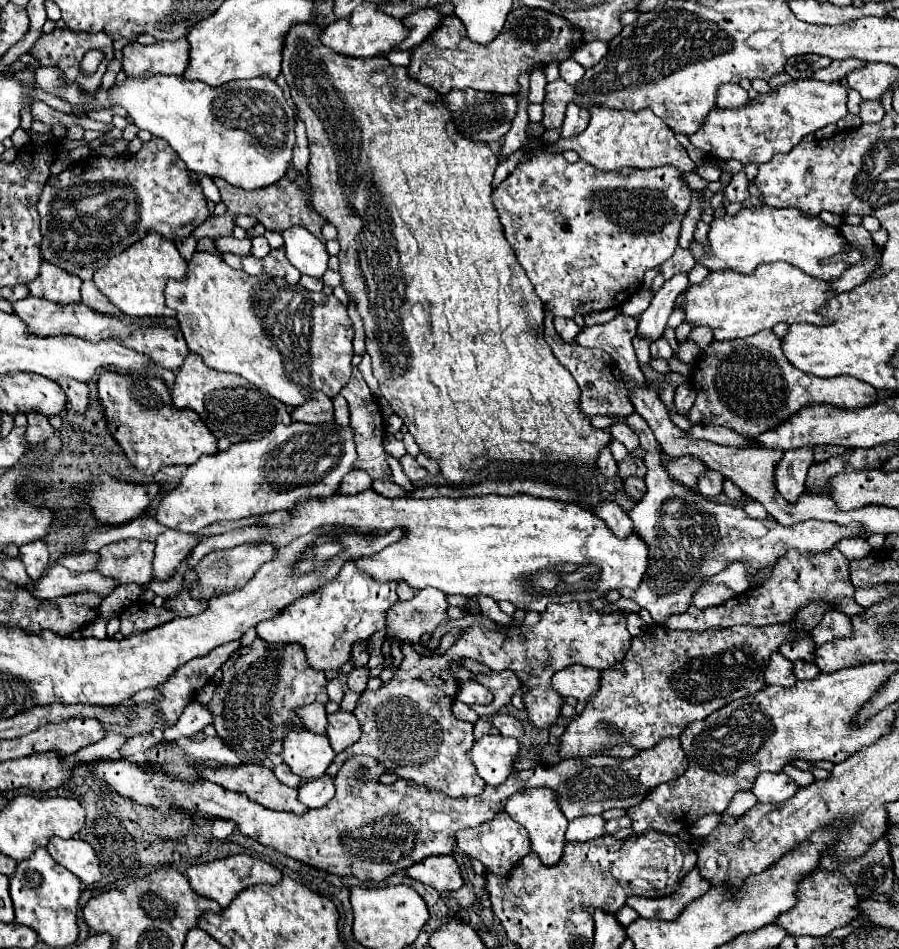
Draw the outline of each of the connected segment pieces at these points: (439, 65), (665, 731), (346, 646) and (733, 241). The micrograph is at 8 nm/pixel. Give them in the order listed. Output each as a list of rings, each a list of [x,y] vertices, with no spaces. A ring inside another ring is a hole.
[[[529,7],[513,9],[505,21],[503,31],[495,41],[487,45],[473,43],[463,31],[463,23],[455,17],[443,17],[437,29],[421,43],[411,49],[411,63],[407,67],[409,77],[433,87],[439,93],[451,89],[479,89],[501,95],[517,95],[517,77],[529,71],[533,65],[549,65],[571,57],[569,45],[581,41],[577,31],[571,31],[565,19],[549,15],[547,11],[531,11]]]
[[[807,603],[791,625],[737,625],[705,633],[671,631],[663,625],[647,627],[639,637],[633,637],[621,663],[601,671],[597,695],[565,729],[559,753],[563,759],[591,755],[627,739],[639,749],[651,749],[661,739],[679,737],[689,723],[701,721],[727,703],[763,689],[763,667],[767,667],[769,655],[791,639],[793,627],[811,631],[827,611],[829,603]]]
[[[347,561],[337,577],[319,591],[297,599],[283,615],[259,623],[257,637],[265,643],[299,643],[305,649],[307,663],[315,671],[331,671],[343,667],[351,659],[353,643],[369,639],[375,631],[385,629],[387,611],[397,601],[395,583],[375,583],[369,575],[363,575],[353,561]]]
[[[761,205],[755,209],[741,209],[735,217],[725,215],[723,219],[713,219],[709,231],[711,257],[705,255],[707,249],[703,245],[691,241],[691,251],[695,251],[695,259],[711,271],[733,269],[733,271],[745,271],[747,275],[755,271],[757,265],[785,261],[801,269],[803,273],[823,281],[839,279],[841,273],[847,269],[847,263],[831,261],[837,253],[843,253],[845,247],[847,241],[843,233],[837,227],[823,223],[819,217],[809,217],[799,209],[777,209],[769,205]]]

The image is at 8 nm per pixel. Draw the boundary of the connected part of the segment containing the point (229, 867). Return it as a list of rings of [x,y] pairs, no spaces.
[[[231,855],[231,857],[211,861],[205,865],[193,865],[187,869],[187,877],[197,895],[213,899],[225,909],[231,905],[231,901],[237,897],[239,891],[253,887],[253,885],[277,885],[283,875],[281,875],[281,871],[277,871],[275,867],[271,867],[269,863],[265,863],[261,859],[255,859],[249,855]]]

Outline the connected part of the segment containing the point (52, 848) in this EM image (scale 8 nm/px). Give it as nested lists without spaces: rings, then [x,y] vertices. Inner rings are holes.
[[[51,837],[47,851],[51,857],[69,869],[73,875],[77,875],[85,885],[97,883],[101,879],[101,869],[99,869],[99,859],[89,843],[83,839],[61,839],[61,837]]]

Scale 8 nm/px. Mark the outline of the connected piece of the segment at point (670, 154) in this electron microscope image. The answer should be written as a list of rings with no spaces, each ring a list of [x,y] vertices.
[[[595,107],[595,111],[589,111],[591,119],[587,129],[575,137],[565,139],[560,138],[558,142],[545,147],[547,152],[562,153],[567,150],[575,150],[579,157],[593,165],[595,169],[601,171],[619,171],[623,167],[633,167],[633,169],[651,169],[657,165],[671,165],[683,173],[696,171],[708,182],[719,181],[721,169],[715,165],[697,166],[683,151],[681,155],[681,145],[675,139],[675,133],[659,119],[651,109],[643,111],[607,111],[601,107]]]

